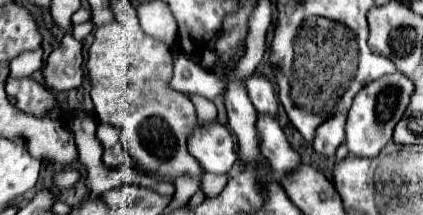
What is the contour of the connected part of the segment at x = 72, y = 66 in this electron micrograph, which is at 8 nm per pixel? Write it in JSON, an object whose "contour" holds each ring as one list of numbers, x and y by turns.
{"contour":[[65,34,59,48,49,54,47,64,43,68,45,84,55,92,81,86,83,80,81,64,83,64,81,42,77,42,71,34]]}

